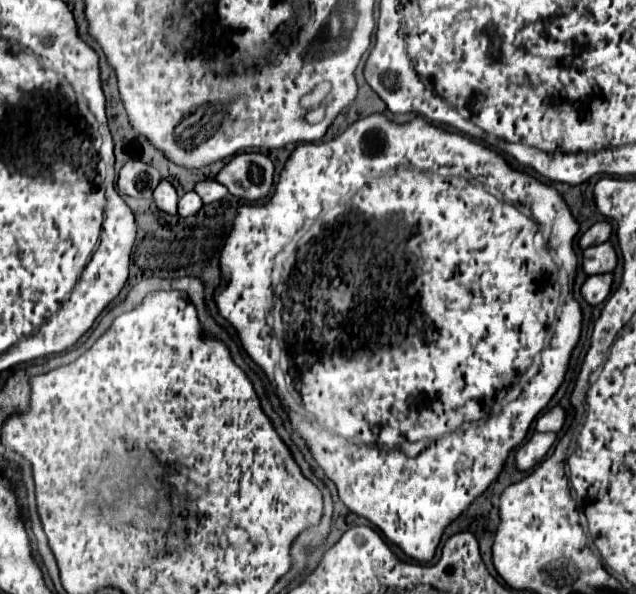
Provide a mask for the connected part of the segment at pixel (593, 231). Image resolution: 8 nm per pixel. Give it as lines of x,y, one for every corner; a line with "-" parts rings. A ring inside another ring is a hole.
597,222
597,224
593,224
593,226
579,238
579,246
585,250
585,248
589,248
589,246
607,242
609,236
611,236
611,226
609,226
607,222

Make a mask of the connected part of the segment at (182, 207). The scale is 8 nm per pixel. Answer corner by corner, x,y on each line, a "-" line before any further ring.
187,192
181,200
179,200
179,216
193,216
193,214
197,214
199,210
201,210
201,206
203,206
203,202
201,202
201,198
195,194
195,192

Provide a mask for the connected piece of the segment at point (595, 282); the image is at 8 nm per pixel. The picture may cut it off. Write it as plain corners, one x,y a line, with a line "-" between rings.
599,274
599,276
589,276
585,280
585,284
581,286
581,296
587,304
595,306
601,304
611,290
611,282
613,282
613,274

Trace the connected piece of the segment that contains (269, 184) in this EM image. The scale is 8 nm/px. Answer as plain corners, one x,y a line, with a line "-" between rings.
243,152
231,158
231,162
217,174
217,180
227,190
249,202
265,198
273,188
273,162
259,152

